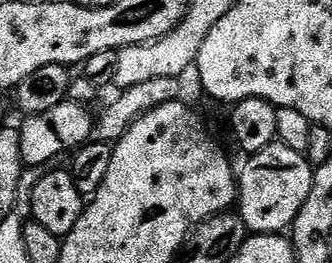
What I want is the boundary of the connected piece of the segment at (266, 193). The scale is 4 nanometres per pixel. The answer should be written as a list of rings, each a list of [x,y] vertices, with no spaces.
[[[274,143],[266,146],[258,154],[248,156],[245,159],[244,169],[238,172],[238,211],[242,222],[252,234],[284,234],[292,227],[292,223],[298,218],[306,198],[310,198],[312,189],[312,177],[314,169],[308,157],[298,150],[290,150],[290,146],[282,143]]]

